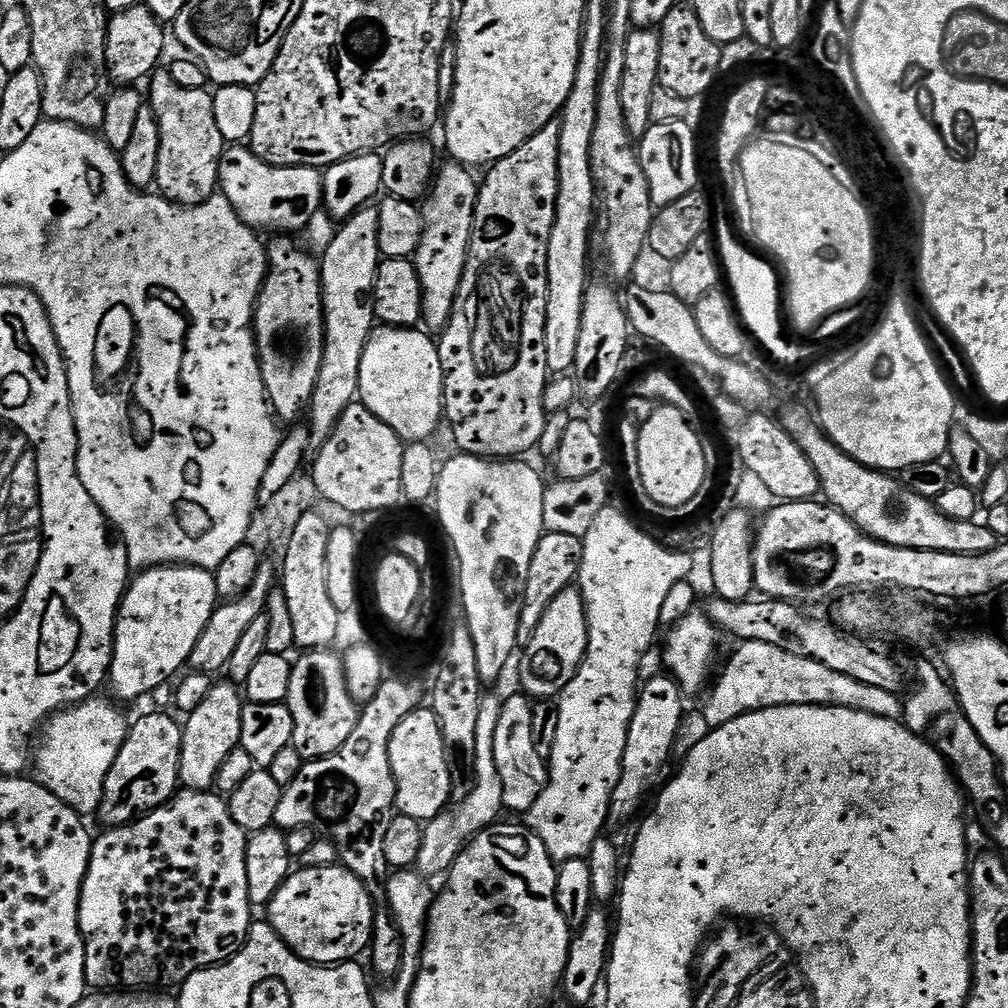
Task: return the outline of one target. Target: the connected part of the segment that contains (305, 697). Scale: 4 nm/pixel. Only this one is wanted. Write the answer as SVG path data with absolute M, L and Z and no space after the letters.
M308 650L295 657L286 703L294 718L290 746L305 762L334 754L354 734L358 704L347 689L343 659L332 650Z

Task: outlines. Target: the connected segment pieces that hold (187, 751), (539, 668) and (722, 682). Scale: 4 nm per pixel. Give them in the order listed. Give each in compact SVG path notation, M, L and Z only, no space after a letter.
M231 682L223 683L213 683L210 694L206 694L202 706L187 713L182 724L184 737L180 755L180 784L193 792L209 791L215 785L222 762L226 762L226 758L230 758L233 750L240 747L242 710L245 701L237 685Z
M573 586L562 590L562 594L558 594L558 598L550 602L550 606L546 606L546 614L542 614L542 622L538 622L534 638L530 638L530 646L522 649L521 656L524 657L520 660L520 684L525 689L521 689L540 702L559 697L579 670L587 645L588 619L584 597L581 596L579 587Z
M745 640L735 645L736 653L728 660L724 669L719 669L710 691L708 701L704 704L704 720L709 729L719 730L722 726L733 723L739 716L751 714L754 710L773 708L774 706L842 706L862 710L866 714L878 714L878 718L890 718L903 721L904 700L897 693L881 690L879 686L870 686L866 682L858 682L858 678L850 678L850 674L838 674L838 670L830 670L830 666L822 666L814 658L799 656L778 646L770 646L770 642L754 642Z

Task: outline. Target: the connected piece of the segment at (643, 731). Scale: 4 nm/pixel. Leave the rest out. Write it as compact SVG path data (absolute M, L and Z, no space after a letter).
M663 675L652 676L649 680L647 677L639 689L634 718L626 734L626 750L622 754L618 786L614 786L612 800L608 804L608 815L613 821L628 820L643 806L648 791L657 787L656 779L659 778L664 763L672 756L672 747L676 744L676 735L684 720L685 697L671 675Z

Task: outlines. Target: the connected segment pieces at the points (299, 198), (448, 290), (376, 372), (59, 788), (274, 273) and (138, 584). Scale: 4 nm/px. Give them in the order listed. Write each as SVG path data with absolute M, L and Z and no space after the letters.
M228 146L220 155L219 191L234 206L238 218L257 233L296 234L322 208L324 178L318 168L279 168L262 162L248 146Z
M448 162L444 169L441 167L435 173L422 204L424 233L414 263L418 282L422 286L422 324L428 330L442 330L450 322L458 286L468 261L478 191L477 177L472 177L468 172L471 171L465 165Z
M373 327L370 338L366 342L366 350L362 354L362 370L360 371L359 403L369 410L390 430L399 434L405 442L428 442L433 438L436 427L442 424L444 415L444 371L440 361L440 349L437 341L428 336L429 333L416 328Z
M100 699L83 700L49 716L34 752L35 779L50 790L50 794L81 814L99 813L106 774L110 766L114 766L114 758L118 758L118 750L122 750L130 727L129 717L124 717L111 699Z
M276 238L273 240L276 240L276 241L274 241L273 244L269 243L266 248L266 251L268 253L268 274L267 274L267 276L265 276L264 284L260 288L260 297L258 297L256 300L256 314L254 317L254 331L256 334L256 353L258 354L258 358L260 359L260 373L262 374L262 382L264 383L264 392L266 395L268 395L268 402L272 406L273 413L275 413L275 415L277 417L279 417L279 419L281 421L292 420L292 421L288 421L288 422L296 422L296 421L299 421L299 420L296 420L299 418L299 416L301 419L301 417L303 417L305 415L308 405L311 404L312 395L314 394L314 386L318 382L319 371L322 370L322 354L324 353L324 303L322 302L322 290L320 289L320 266L319 266L317 257L314 258L311 256L310 253L303 252L303 250L300 249L299 246L296 245L294 241L292 241L295 239Z
M187 566L145 568L137 576L140 577L137 580L135 577L129 583L124 599L120 601L116 635L112 641L110 685L112 684L113 692L111 695L117 701L136 700L139 696L162 687L180 667L185 667L198 638L202 638L202 630L206 630L206 622L210 622L212 611L218 607L216 577L207 568Z

